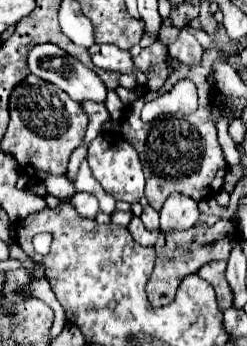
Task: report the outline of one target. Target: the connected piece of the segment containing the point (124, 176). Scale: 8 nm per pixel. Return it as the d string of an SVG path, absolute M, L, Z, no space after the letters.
M100 133L88 147L90 155L90 169L94 177L102 183L104 191L110 193L118 201L136 203L144 195L144 171L140 167L140 159L136 155L136 149L128 145L128 141L122 135L114 133Z

